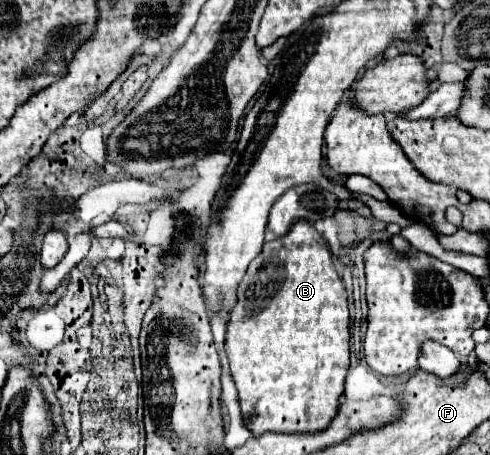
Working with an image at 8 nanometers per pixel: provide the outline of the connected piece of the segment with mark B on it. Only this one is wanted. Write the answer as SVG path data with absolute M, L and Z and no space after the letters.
M297 221L285 237L263 245L263 251L253 259L253 265L249 265L241 279L237 305L229 317L225 337L225 353L239 391L241 413L249 417L249 425L245 427L253 437L261 437L267 431L317 433L329 427L329 421L337 415L349 369L349 323L343 281L333 265L331 251L313 223Z

